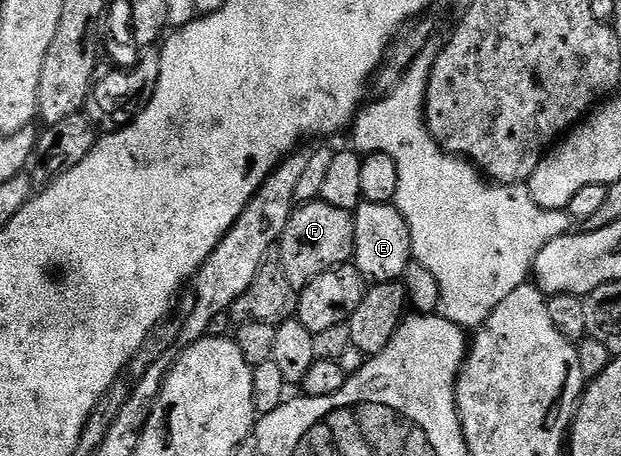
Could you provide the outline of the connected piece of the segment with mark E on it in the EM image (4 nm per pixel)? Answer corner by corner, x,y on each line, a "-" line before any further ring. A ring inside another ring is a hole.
361,201
356,207
354,220
354,265
365,283
401,281
406,268
414,261
410,228
395,204
370,204

